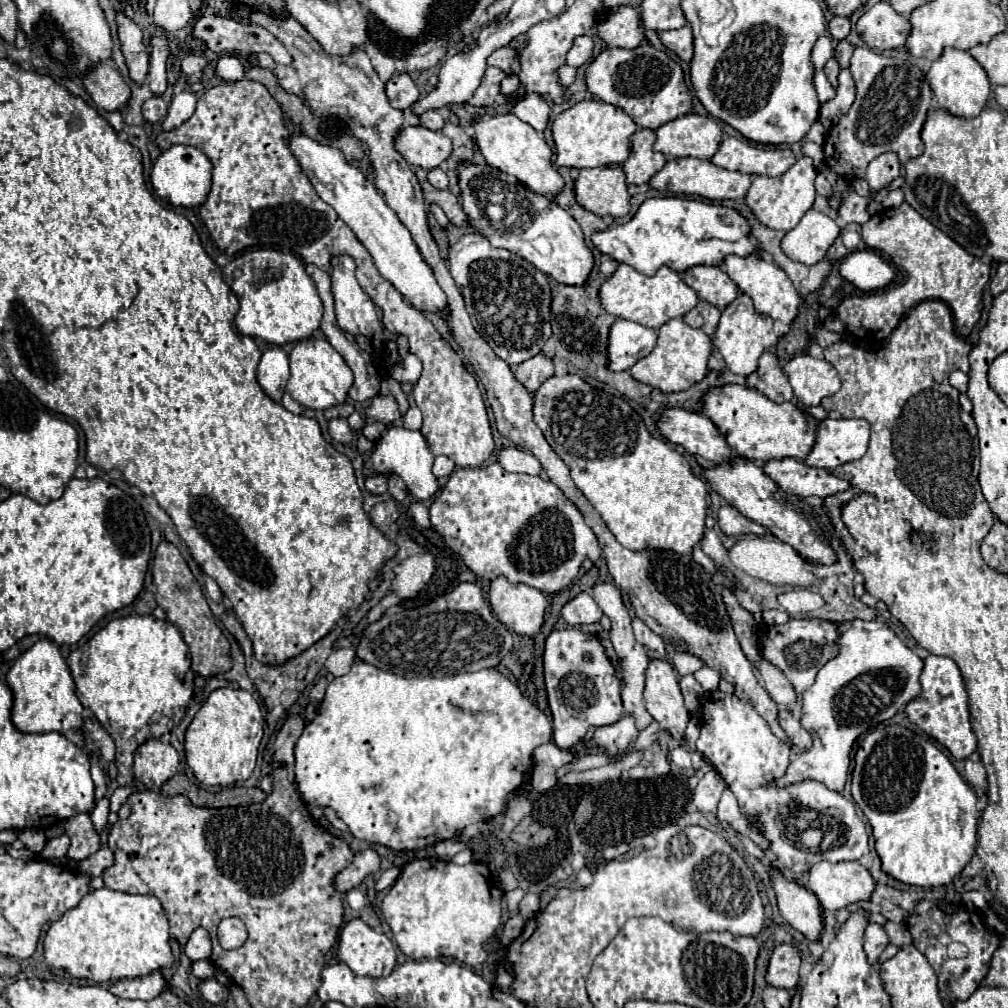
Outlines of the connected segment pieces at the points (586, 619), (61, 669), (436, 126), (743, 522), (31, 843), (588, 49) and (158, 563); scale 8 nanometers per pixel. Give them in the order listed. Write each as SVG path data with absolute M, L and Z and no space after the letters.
M580 593L576 599L568 601L562 607L562 617L570 627L586 625L586 623L598 623L602 617L602 609L596 605L590 593Z
M40 639L34 643L24 655L20 655L14 665L10 667L6 681L14 693L14 707L12 707L12 723L22 733L66 733L68 729L80 729L82 727L82 705L76 695L76 685L72 681L70 669L66 665L66 659L60 655L58 645L52 639Z
M428 111L428 113L424 113L424 115L420 117L420 125L422 125L422 127L428 127L430 131L442 131L444 119L442 119L436 111Z
M724 505L718 511L718 525L726 535L758 535L758 537L768 535L768 531L762 525L746 519L744 515L740 515L740 511L736 511L730 505Z
M22 829L18 833L18 839L24 843L24 847L32 853L40 853L44 843L46 843L46 837L42 831L36 831L36 829Z
M578 37L568 53L566 63L570 67L582 67L592 59L592 51L594 51L594 43L590 37Z
M162 541L154 553L154 565L152 565L152 575L154 575L154 585L156 585L156 603L166 611L166 617L172 625L176 625L190 647L190 657L192 657L192 671L202 675L202 677L212 677L218 673L226 673L232 669L232 659L230 659L230 643L216 625L212 611L204 599L202 587L194 579L192 571L188 569L186 561L182 559L180 551L168 543Z

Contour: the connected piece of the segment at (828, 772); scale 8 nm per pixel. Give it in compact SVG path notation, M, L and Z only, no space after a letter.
M852 621L852 623L840 623L838 625L842 637L840 637L840 653L828 661L828 665L824 665L818 675L816 675L816 683L804 693L802 699L802 725L812 733L812 747L806 753L800 755L792 755L790 767L786 769L786 773L780 779L772 779L770 787L778 787L784 789L788 785L794 783L802 783L802 781L820 781L824 783L830 791L840 793L844 789L846 777L848 777L848 765L850 765L850 751L854 741L868 731L870 727L894 717L900 709L904 709L918 693L920 693L920 683L918 677L922 673L922 659L918 659L914 655L912 649L908 649L898 635L884 623L878 621Z

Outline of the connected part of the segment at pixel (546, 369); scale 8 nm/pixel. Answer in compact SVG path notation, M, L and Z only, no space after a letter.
M540 353L540 355L520 363L516 367L514 375L530 393L534 393L548 377L554 375L554 363L552 363L552 359L548 355Z

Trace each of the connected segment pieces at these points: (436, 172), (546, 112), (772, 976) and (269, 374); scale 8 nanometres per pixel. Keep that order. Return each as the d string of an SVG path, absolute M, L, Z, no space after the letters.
M432 169L428 171L428 181L436 187L436 189L448 189L448 177L442 169Z
M528 93L524 101L516 101L516 105L512 107L512 113L520 121L532 125L536 131L544 133L550 121L550 103L546 103L542 97L536 97L536 93Z
M778 945L772 953L766 981L780 989L794 989L800 981L800 951L794 945Z
M282 347L268 349L258 365L258 383L264 389L264 393L278 401L282 399L286 391L286 383L290 379L290 361L288 353Z

